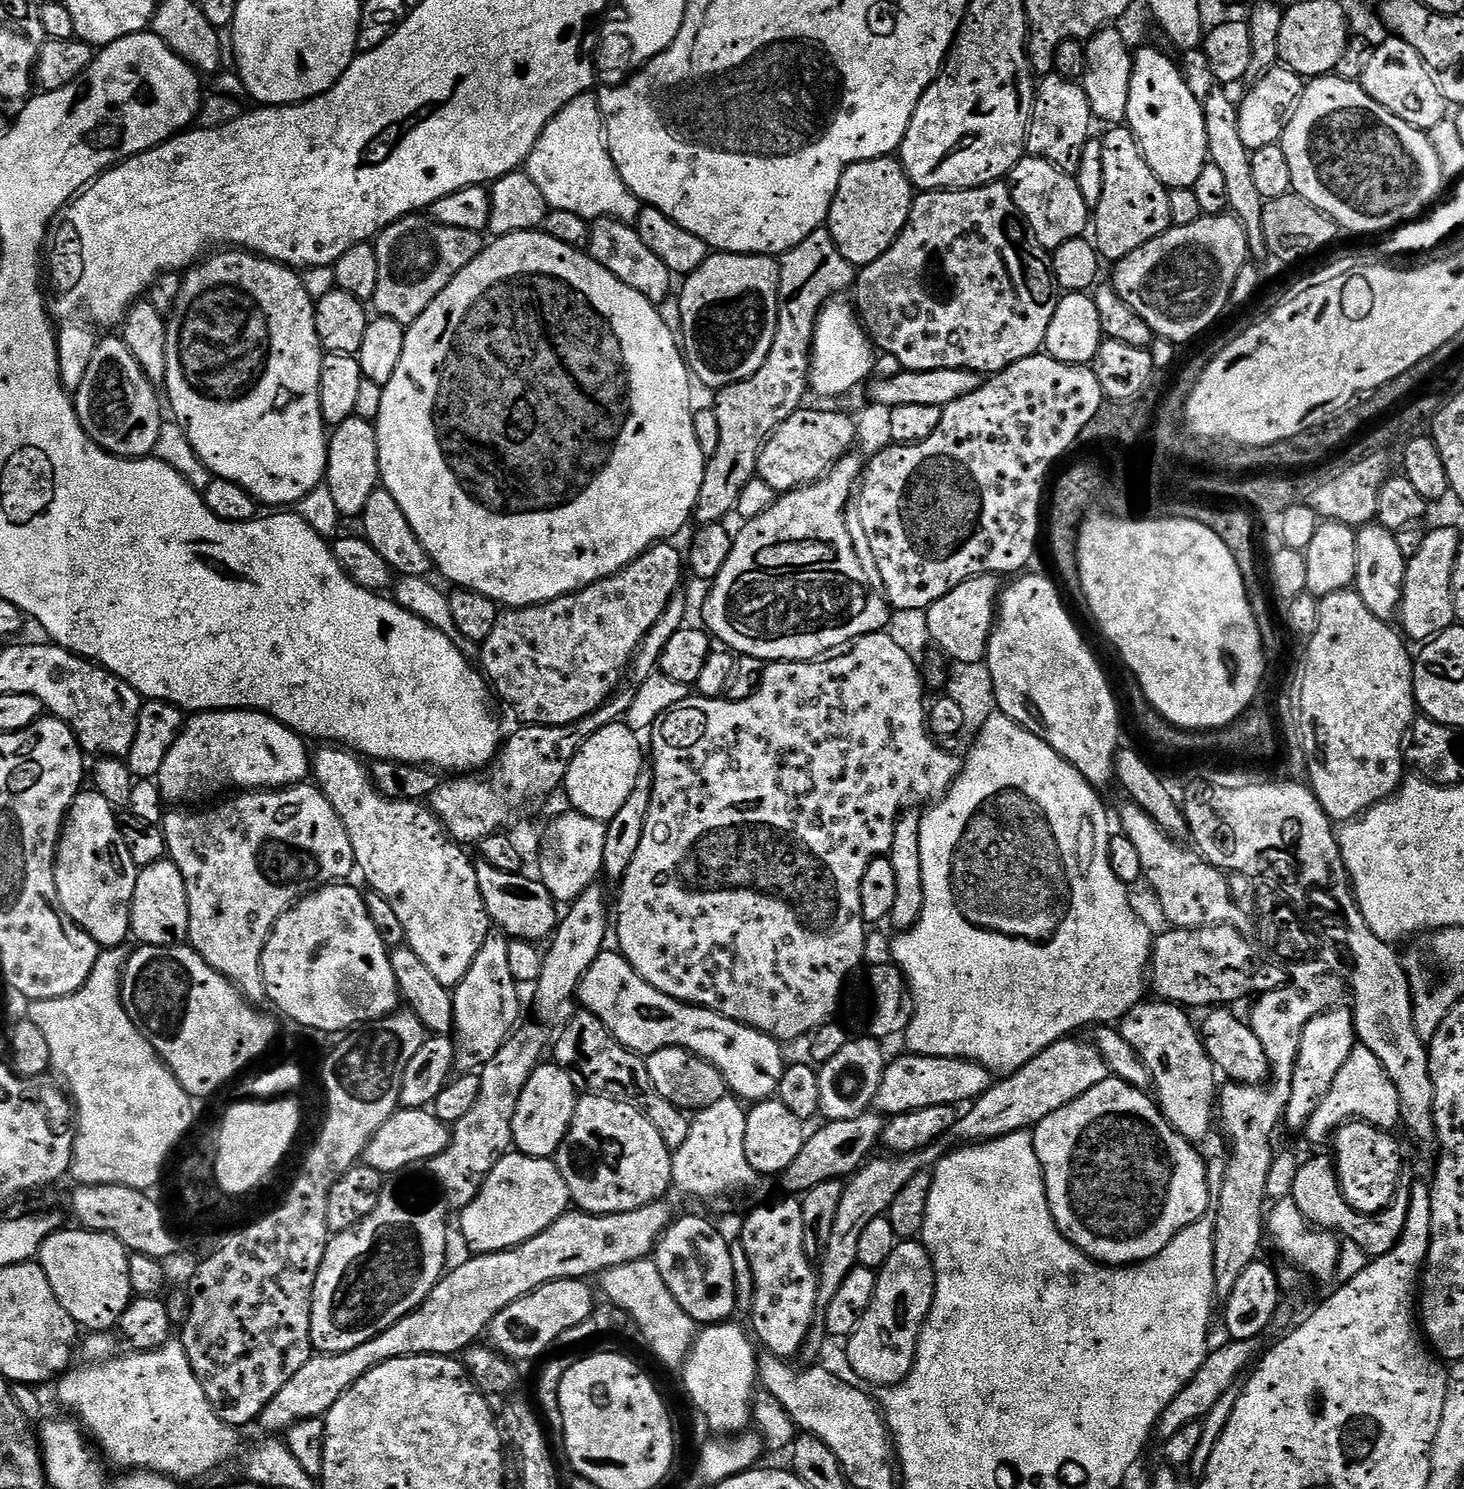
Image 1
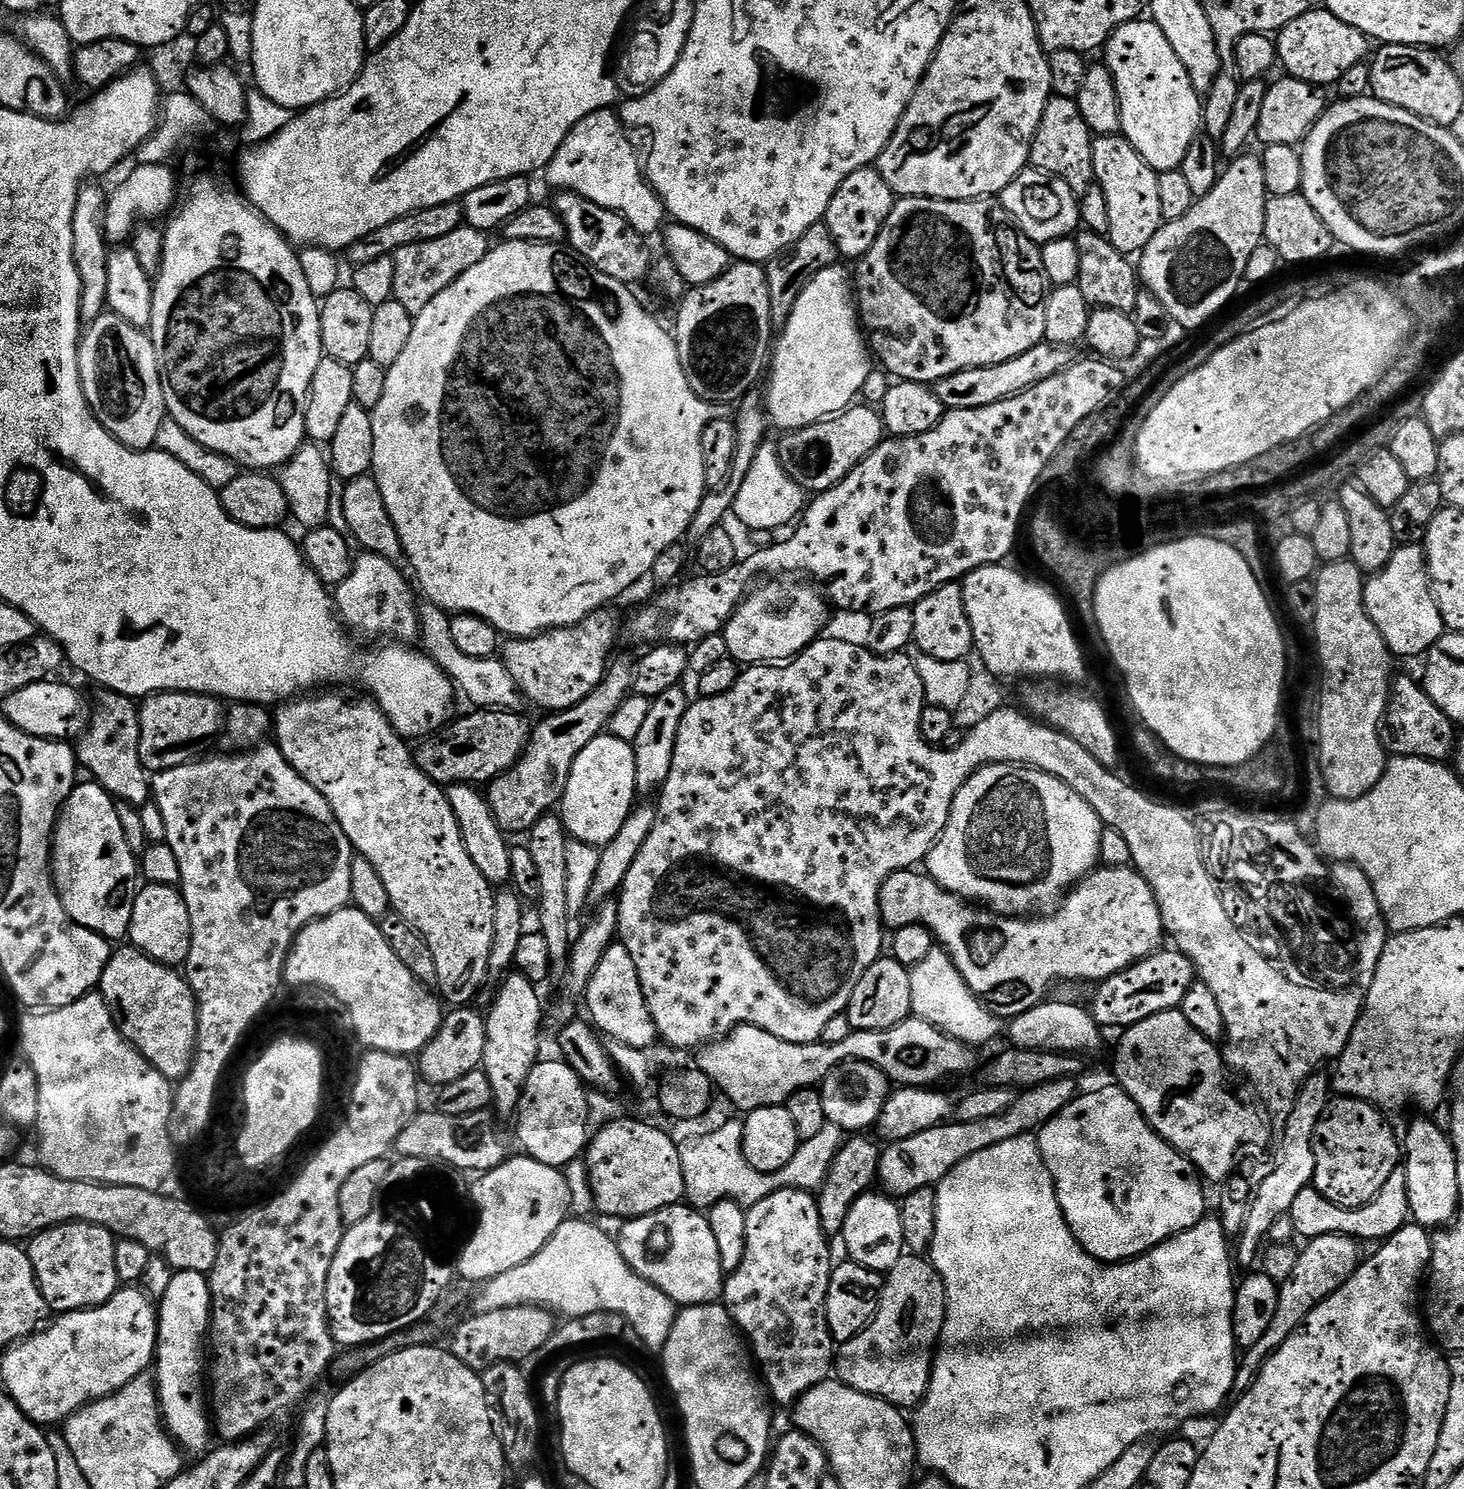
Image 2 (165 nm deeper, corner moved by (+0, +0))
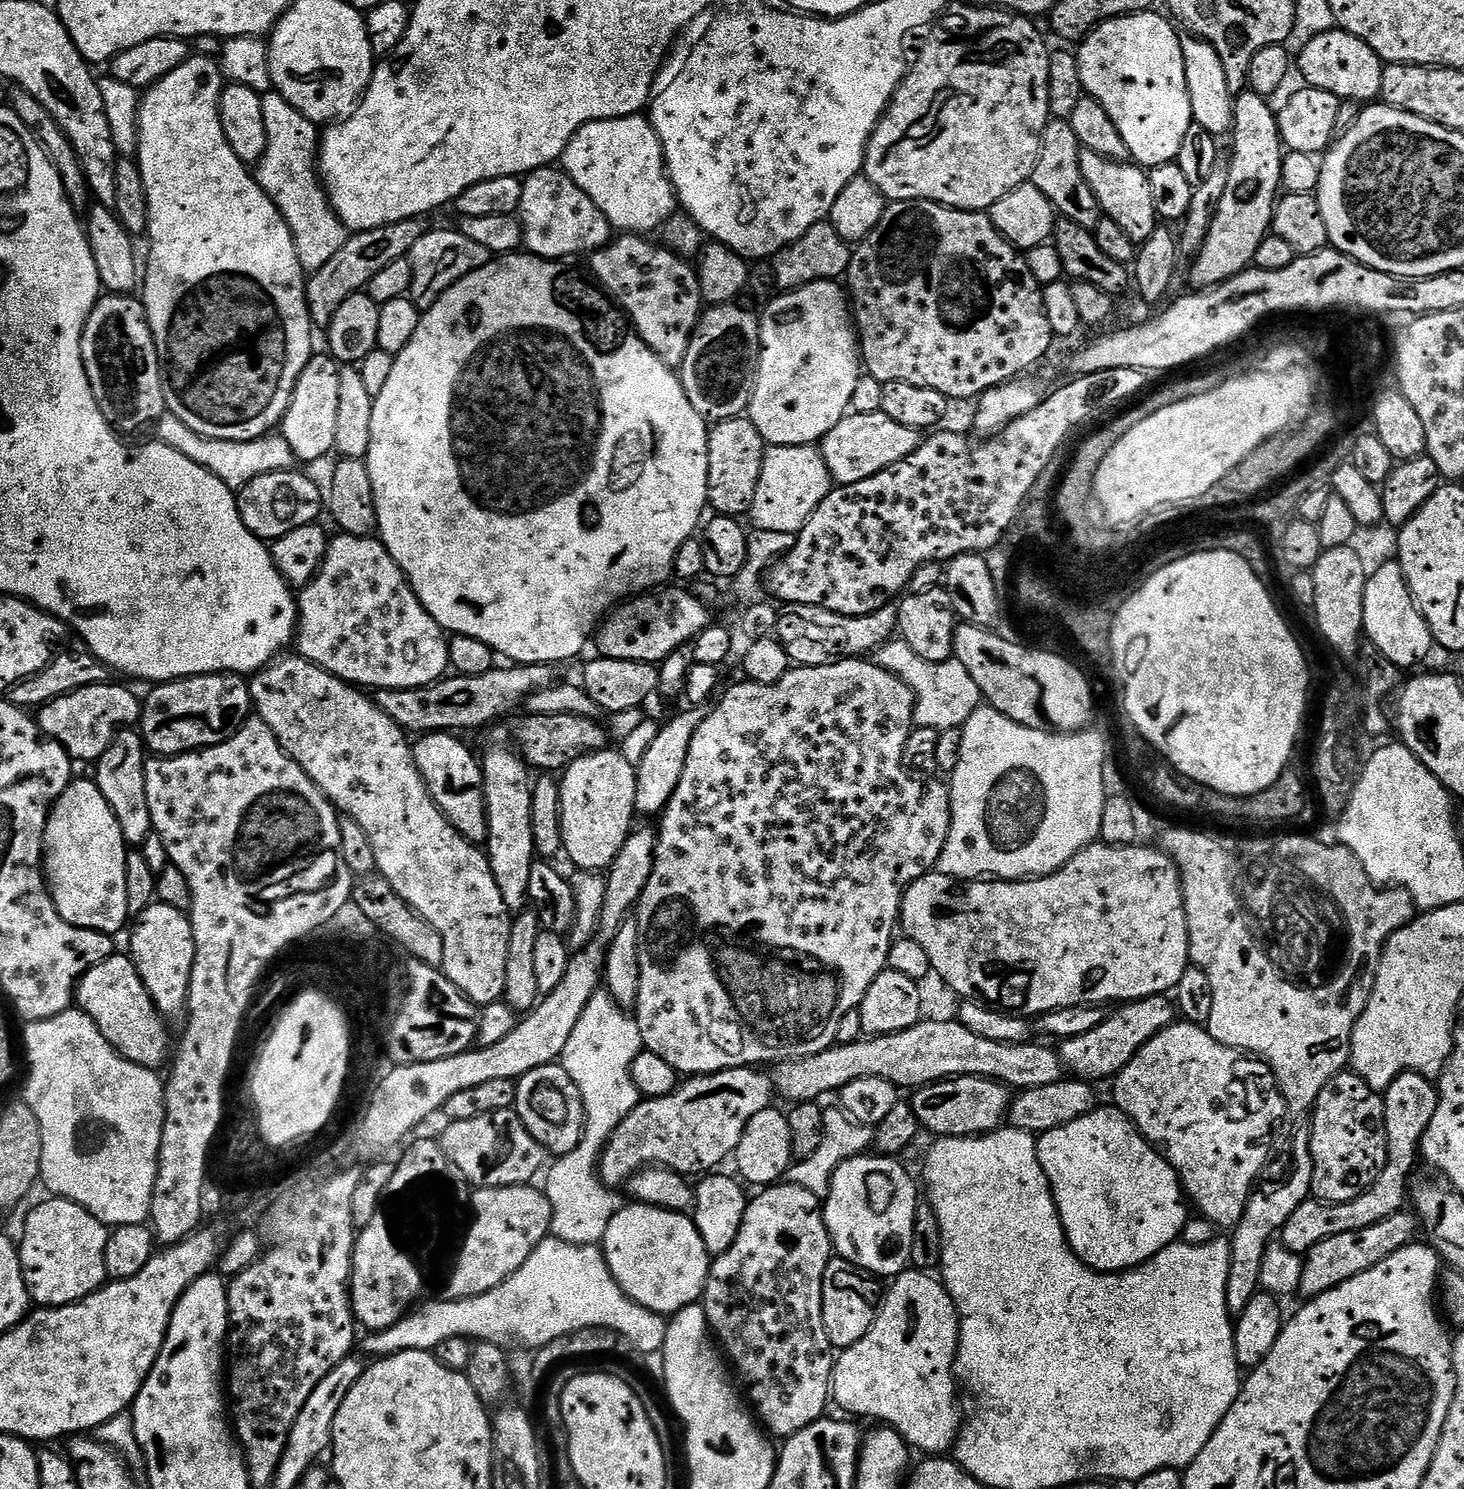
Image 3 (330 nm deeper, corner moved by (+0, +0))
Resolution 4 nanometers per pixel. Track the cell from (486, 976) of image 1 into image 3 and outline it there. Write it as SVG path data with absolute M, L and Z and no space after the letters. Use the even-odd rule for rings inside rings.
M492 748L482 756L488 811L486 855L494 874L494 882L498 882L498 891L502 893L502 902L509 913L519 914L529 907L530 870L538 860L534 830L530 826L534 776L523 759L509 748Z

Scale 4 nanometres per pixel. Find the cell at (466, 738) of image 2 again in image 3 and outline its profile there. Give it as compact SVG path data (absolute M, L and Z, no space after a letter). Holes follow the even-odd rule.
M546 714L545 716L525 715L525 720L516 728L516 744L519 755L529 769L544 774L560 774L578 758L591 752L603 752L609 747L610 732L599 724L599 719L574 714Z

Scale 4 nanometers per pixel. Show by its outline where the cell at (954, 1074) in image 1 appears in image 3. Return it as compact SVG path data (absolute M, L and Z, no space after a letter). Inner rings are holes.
M1167 995L1125 1002L1109 1011L1104 1021L1094 1026L1094 1030L1078 1034L1078 1038L1059 1041L1060 1058L1073 1077L1089 1082L1111 1081L1130 1062L1130 1058L1134 1058L1134 1054L1138 1054L1138 1050L1154 1038L1154 1034L1169 1028L1177 1016L1177 1009Z

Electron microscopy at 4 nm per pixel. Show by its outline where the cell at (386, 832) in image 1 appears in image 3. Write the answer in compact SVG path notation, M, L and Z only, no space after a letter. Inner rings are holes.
M287 656L277 659L267 668L261 668L251 677L255 715L270 726L282 750L286 750L286 754L302 766L337 813L354 818L354 822L366 830L370 846L374 846L377 873L390 882L409 908L440 937L440 949L444 955L442 971L448 980L454 982L464 997L477 1006L501 999L506 986L506 946L510 942L512 920L502 902L498 882L494 882L487 855L458 834L453 824L440 813L440 807L432 801L432 795L414 762L409 737L378 707L371 695L330 675L305 656Z

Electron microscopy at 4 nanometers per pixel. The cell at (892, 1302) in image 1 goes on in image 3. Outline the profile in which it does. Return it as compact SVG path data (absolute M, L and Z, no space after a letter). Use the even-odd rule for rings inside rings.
M905 1270L891 1281L892 1289L887 1289L886 1295L883 1297L880 1305L880 1311L876 1313L876 1320L872 1323L872 1329L867 1332L858 1342L854 1342L854 1346L843 1349L835 1357L832 1366L832 1395L831 1399L836 1400L848 1412L853 1412L856 1416L869 1416L870 1419L876 1420L881 1425L889 1428L895 1428L899 1436L907 1442L913 1449L916 1448L920 1454L944 1454L944 1452L953 1447L956 1443L957 1436L960 1435L962 1427L962 1416L960 1420L960 1408L956 1405L956 1388L958 1392L958 1381L954 1371L956 1366L956 1348L960 1345L960 1314L956 1311L956 1304L952 1301L952 1296L947 1288L939 1279L936 1280L935 1275L929 1274L924 1270Z

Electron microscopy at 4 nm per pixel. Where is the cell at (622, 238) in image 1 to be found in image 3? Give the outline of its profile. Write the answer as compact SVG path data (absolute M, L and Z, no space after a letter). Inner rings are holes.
M549 166L523 177L522 202L518 213L524 227L524 248L543 260L567 261L567 256L584 256L605 248L614 239L612 223L590 202L590 194L582 190L564 173L563 167Z

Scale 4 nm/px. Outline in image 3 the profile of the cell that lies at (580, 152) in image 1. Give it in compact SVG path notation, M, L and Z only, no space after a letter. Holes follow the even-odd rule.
M647 115L595 120L570 138L562 157L564 173L606 214L613 229L624 234L652 234L678 211L676 190L668 179L664 147Z

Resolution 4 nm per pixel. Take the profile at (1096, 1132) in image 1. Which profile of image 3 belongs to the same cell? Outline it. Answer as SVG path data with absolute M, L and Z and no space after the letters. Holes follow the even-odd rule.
M1098 1106L1090 1114L1078 1118L1074 1122L1066 1122L1054 1130L1043 1133L1037 1139L1036 1149L1038 1150L1038 1162L1046 1174L1048 1184L1052 1188L1052 1197L1056 1199L1056 1209L1060 1215L1060 1221L1064 1227L1066 1238L1074 1250L1074 1254L1086 1266L1090 1266L1096 1272L1126 1272L1129 1268L1136 1268L1144 1264L1154 1254L1161 1252L1166 1246L1177 1243L1181 1239L1180 1231L1188 1220L1189 1205L1186 1203L1184 1187L1180 1184L1180 1176L1174 1170L1174 1166L1166 1159L1163 1152L1155 1144L1151 1144L1146 1137L1136 1129L1135 1124L1123 1110L1115 1106Z

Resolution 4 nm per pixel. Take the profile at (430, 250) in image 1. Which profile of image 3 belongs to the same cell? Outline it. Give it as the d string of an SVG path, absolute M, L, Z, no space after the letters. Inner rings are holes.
M429 230L422 238L418 238L418 242L414 242L407 257L414 270L410 298L421 310L432 308L440 295L450 290L450 286L454 286L462 278L466 278L471 272L490 262L490 253L486 250L486 246L478 246L478 242L466 238L458 230L452 232Z

